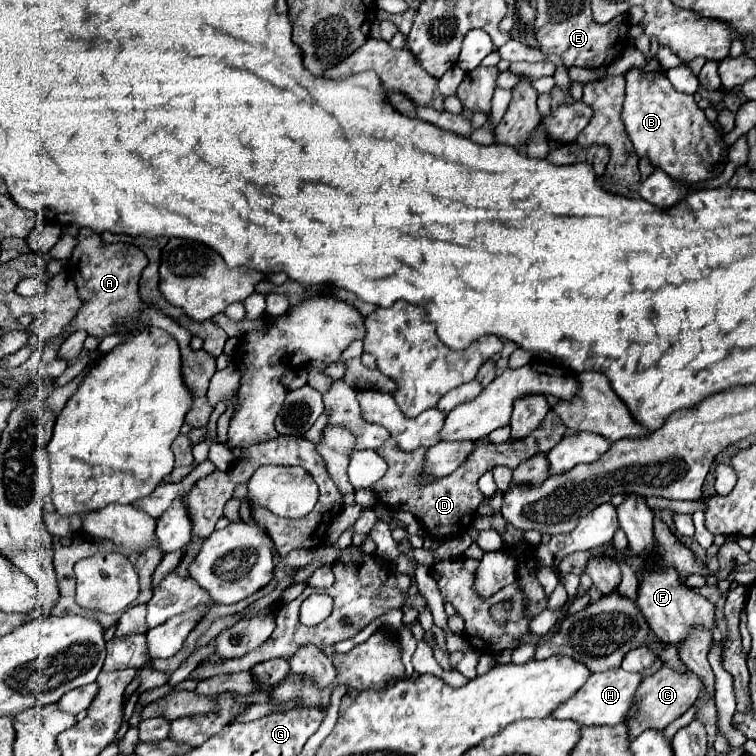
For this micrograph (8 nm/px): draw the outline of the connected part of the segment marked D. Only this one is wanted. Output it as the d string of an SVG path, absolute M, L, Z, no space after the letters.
M549 410L545 420L541 422L541 426L533 434L529 434L525 440L507 440L503 444L491 444L489 438L481 438L475 442L475 450L469 454L467 462L461 464L461 468L457 468L453 474L437 478L426 484L421 479L426 449L419 448L413 452L403 452L393 440L389 440L383 448L377 450L377 454L381 454L385 458L385 462L389 464L389 470L373 486L373 490L379 496L379 500L385 502L389 508L407 510L413 516L417 516L417 520L425 526L427 534L433 536L435 540L461 536L467 532L469 524L473 522L475 508L483 500L483 494L477 488L477 480L487 470L493 470L495 466L509 466L515 470L529 456L533 456L537 452L549 452L549 448L555 448L561 442L565 432L567 432L565 424L561 424L559 416L553 410Z

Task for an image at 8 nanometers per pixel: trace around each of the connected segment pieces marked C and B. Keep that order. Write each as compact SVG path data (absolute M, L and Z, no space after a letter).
M663 664L655 674L643 678L639 690L637 690L637 704L633 714L629 716L627 724L629 724L629 734L631 738L639 736L643 730L649 728L665 728L669 722L673 722L675 718L679 718L683 712L687 712L693 702L699 698L699 694L705 688L705 680L701 680L695 672L685 670L685 672L677 672L671 666Z
M629 68L625 80L627 96L621 120L625 122L637 156L647 156L653 166L689 184L713 178L723 170L727 162L727 144L691 94L677 92L663 70L647 72L643 68Z

